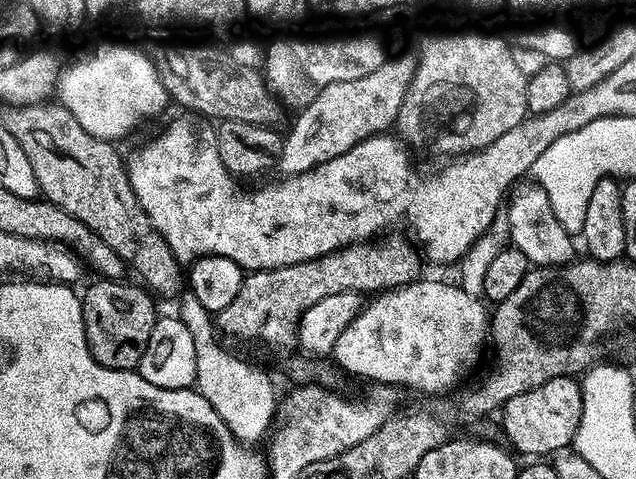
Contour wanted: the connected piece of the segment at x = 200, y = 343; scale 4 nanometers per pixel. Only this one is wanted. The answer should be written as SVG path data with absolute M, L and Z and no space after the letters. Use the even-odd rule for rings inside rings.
M186 292L179 299L180 306L176 310L178 318L190 331L190 336L194 340L195 360L196 360L196 382L195 387L212 406L218 415L223 418L236 435L236 439L245 445L253 445L252 442L258 441L264 434L269 433L273 427L279 409L279 397L276 398L276 388L271 378L256 366L250 366L246 361L234 356L224 350L218 342L218 330L215 326L215 319L212 314L202 306L196 295Z

